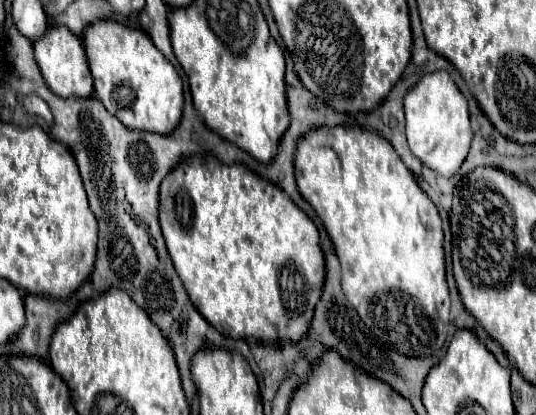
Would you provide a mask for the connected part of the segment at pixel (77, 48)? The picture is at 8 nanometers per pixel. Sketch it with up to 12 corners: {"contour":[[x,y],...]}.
{"contour":[[51,25],[33,41],[43,79],[59,97],[91,97],[83,43]]}

